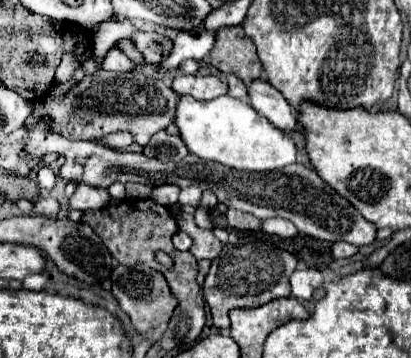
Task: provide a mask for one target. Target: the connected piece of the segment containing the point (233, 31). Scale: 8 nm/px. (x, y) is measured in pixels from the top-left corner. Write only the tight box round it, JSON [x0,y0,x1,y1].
[210,25,260,83]

